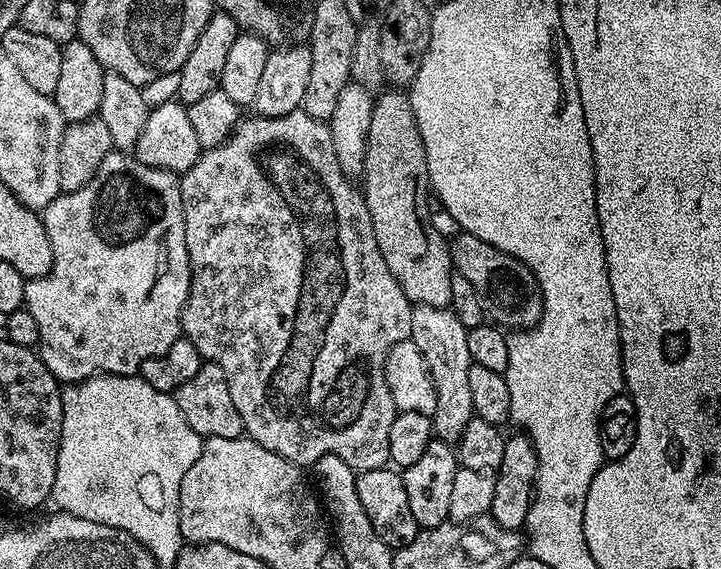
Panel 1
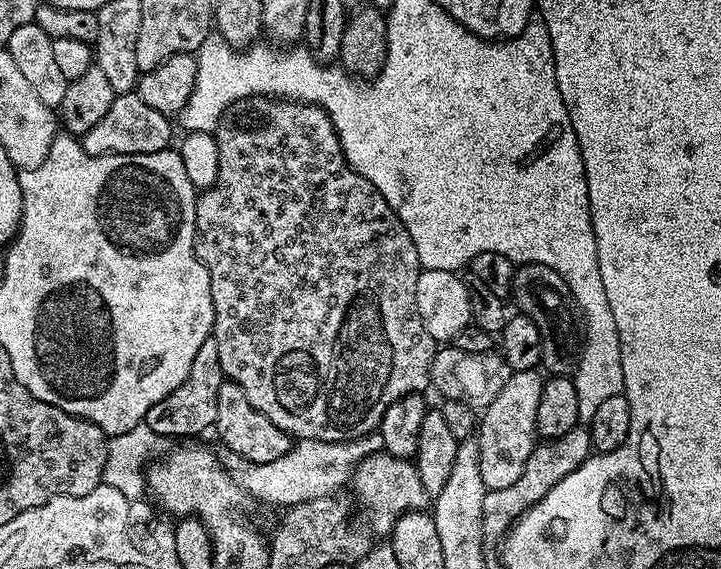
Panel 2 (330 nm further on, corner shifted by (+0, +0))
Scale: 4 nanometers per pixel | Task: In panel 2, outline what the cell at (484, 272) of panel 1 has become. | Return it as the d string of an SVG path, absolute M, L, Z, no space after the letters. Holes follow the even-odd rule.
M522 264L515 269L510 300L517 304L519 315L529 316L544 334L540 363L545 373L554 376L572 376L580 361L582 332L578 327L578 312L566 282L541 264Z

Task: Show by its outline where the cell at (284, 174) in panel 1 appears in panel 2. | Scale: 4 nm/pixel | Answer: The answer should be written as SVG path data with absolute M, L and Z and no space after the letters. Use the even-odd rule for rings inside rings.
M249 98L243 102L233 104L221 115L214 129L214 135L218 156L218 178L212 184L212 187L203 189L196 198L196 256L202 262L202 266L206 266L206 270L210 274L210 294L214 302L214 326L211 335L218 342L218 359L222 361L222 370L225 377L233 380L238 386L242 386L242 390L246 390L246 398L250 402L250 406L254 406L259 412L266 414L266 418L270 418L270 422L274 422L274 426L278 426L278 430L282 430L287 436L291 436L297 441L321 440L326 443L343 443L346 440L357 440L361 436L375 433L380 427L382 414L386 414L386 410L394 402L398 402L398 398L408 396L412 392L423 393L425 391L424 387L426 389L429 387L432 375L432 360L438 351L438 341L430 338L430 334L426 334L426 326L422 326L422 318L418 314L416 287L422 269L418 258L418 250L414 250L414 242L410 238L406 226L402 226L398 214L394 214L394 210L388 205L386 198L382 198L382 194L378 194L375 186L366 182L366 178L362 178L360 172L356 172L349 166L340 145L336 128L332 125L332 119L317 104L302 104L283 98Z

